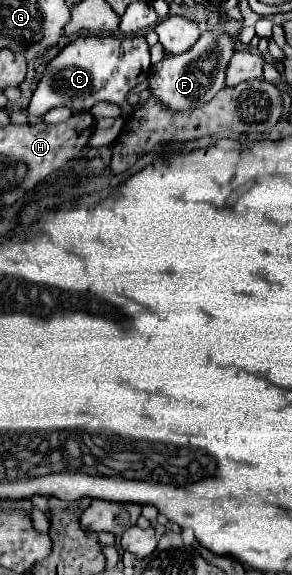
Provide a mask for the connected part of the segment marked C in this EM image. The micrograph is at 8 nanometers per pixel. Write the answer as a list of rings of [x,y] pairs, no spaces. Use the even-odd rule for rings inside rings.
[[[77,36],[69,42],[47,66],[31,96],[29,114],[43,116],[51,108],[65,106],[69,110],[91,110],[95,102],[111,102],[123,110],[123,116],[131,114],[127,102],[129,90],[143,82],[151,74],[149,44],[143,36],[137,38],[113,38],[113,36]]]

